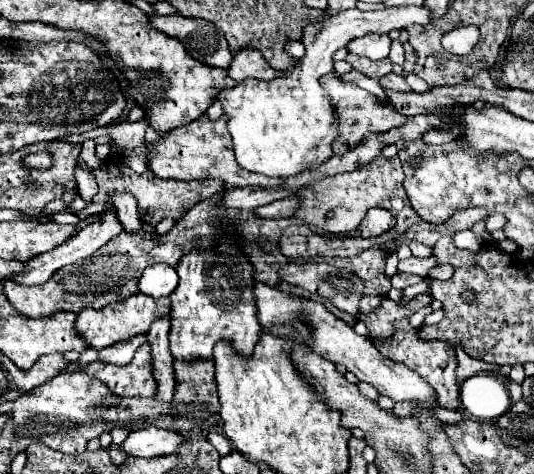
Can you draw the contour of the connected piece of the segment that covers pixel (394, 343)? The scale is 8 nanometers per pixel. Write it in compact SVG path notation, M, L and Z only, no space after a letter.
M428 293L414 297L408 305L400 305L386 297L380 303L380 307L376 307L370 315L360 315L360 317L364 317L362 323L366 323L370 331L370 339L374 341L374 345L384 357L396 363L404 363L408 365L408 369L414 369L416 373L420 373L420 377L424 377L424 381L428 381L428 385L432 385L432 389L436 391L436 399L440 407L458 409L460 407L460 385L456 377L458 361L456 361L454 347L442 341L420 341L416 337L418 331L408 325L408 319L416 311L416 307L426 307L430 303L432 303L432 297Z

